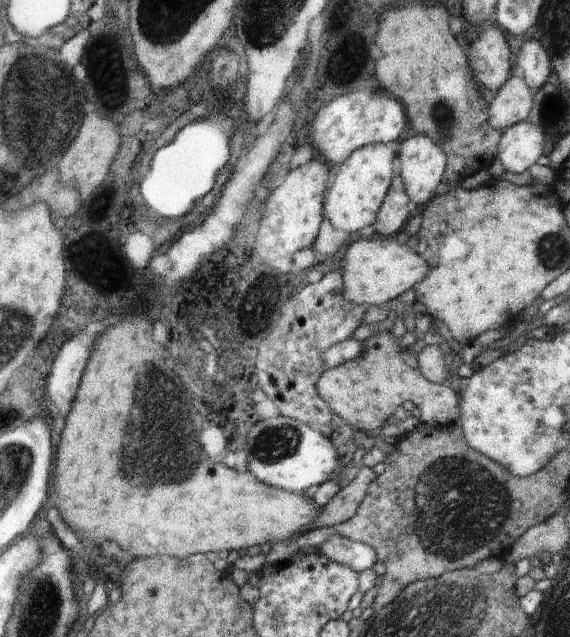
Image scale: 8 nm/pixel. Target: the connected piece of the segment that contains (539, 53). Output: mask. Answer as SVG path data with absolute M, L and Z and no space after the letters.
M531 39L531 41L523 43L521 51L516 52L516 54L518 56L518 65L523 69L523 79L535 92L547 82L547 77L552 72L547 50L537 39Z

